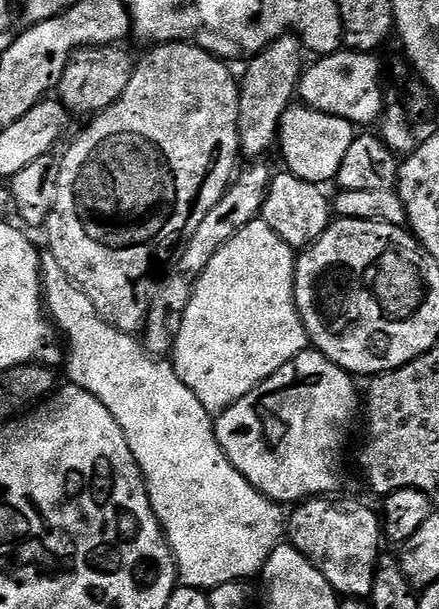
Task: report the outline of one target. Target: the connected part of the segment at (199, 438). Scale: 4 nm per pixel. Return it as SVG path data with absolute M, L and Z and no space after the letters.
M49 254L42 256L42 294L44 308L52 321L53 327L61 335L62 332L66 335L66 344L70 347L70 357L66 360L66 368L70 371L69 383L83 388L88 394L95 396L106 407L108 414L112 414L112 418L116 418L116 422L120 426L120 430L140 466L142 476L146 480L146 492L150 495L150 509L154 512L158 525L166 533L166 540L169 542L170 549L174 554L174 562L177 565L177 579L193 588L209 590L233 580L246 582L251 579L249 576L257 577L261 573L262 567L266 565L266 560L272 554L272 550L283 539L284 512L275 501L269 500L263 492L257 492L244 478L244 474L240 474L240 470L236 470L236 466L232 466L232 462L228 462L228 458L214 433L214 420L211 413L206 412L204 406L200 406L200 401L196 399L196 394L192 394L192 390L188 390L188 386L184 386L184 382L180 382L173 363L169 359L149 356L145 348L131 333L121 332L119 328L114 328L108 322L104 322L104 318L100 318L100 314L96 314L96 306L92 306L92 302L88 302L85 292L77 284L71 282L68 274L64 274L64 270L60 270L60 262L56 262L56 258Z

